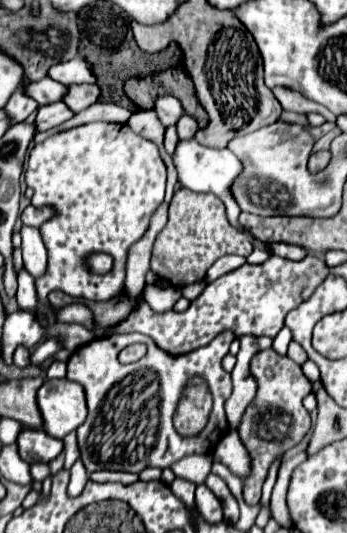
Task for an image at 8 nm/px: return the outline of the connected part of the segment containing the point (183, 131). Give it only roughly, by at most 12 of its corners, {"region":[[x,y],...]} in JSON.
{"region":[[182,114],[176,128],[182,140],[194,138],[198,124],[192,116]]}

